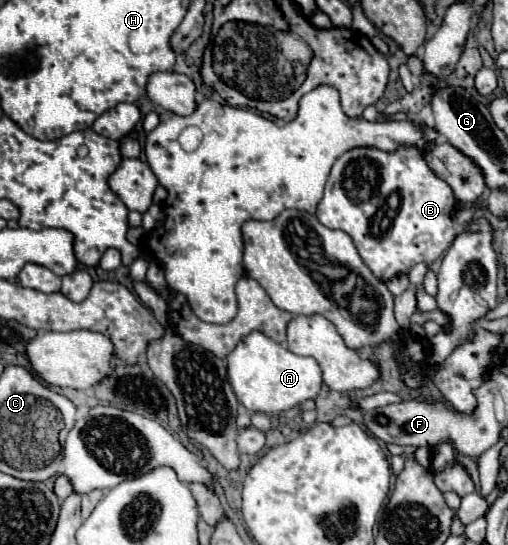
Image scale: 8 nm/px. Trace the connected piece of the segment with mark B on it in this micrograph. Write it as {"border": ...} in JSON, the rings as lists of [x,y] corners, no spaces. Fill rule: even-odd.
{"border":[[[357,147],[345,151],[335,161],[325,197],[317,207],[317,219],[329,229],[341,229],[351,235],[373,275],[389,281],[393,275],[407,273],[417,263],[431,265],[449,249],[457,235],[453,223],[457,203],[453,189],[429,169],[419,149],[401,147],[393,153],[383,153],[373,147]],[[375,169],[377,185],[373,189],[369,185],[367,189],[357,189],[357,183],[371,183]],[[357,173],[359,177],[367,175],[367,179],[357,181]]]}

